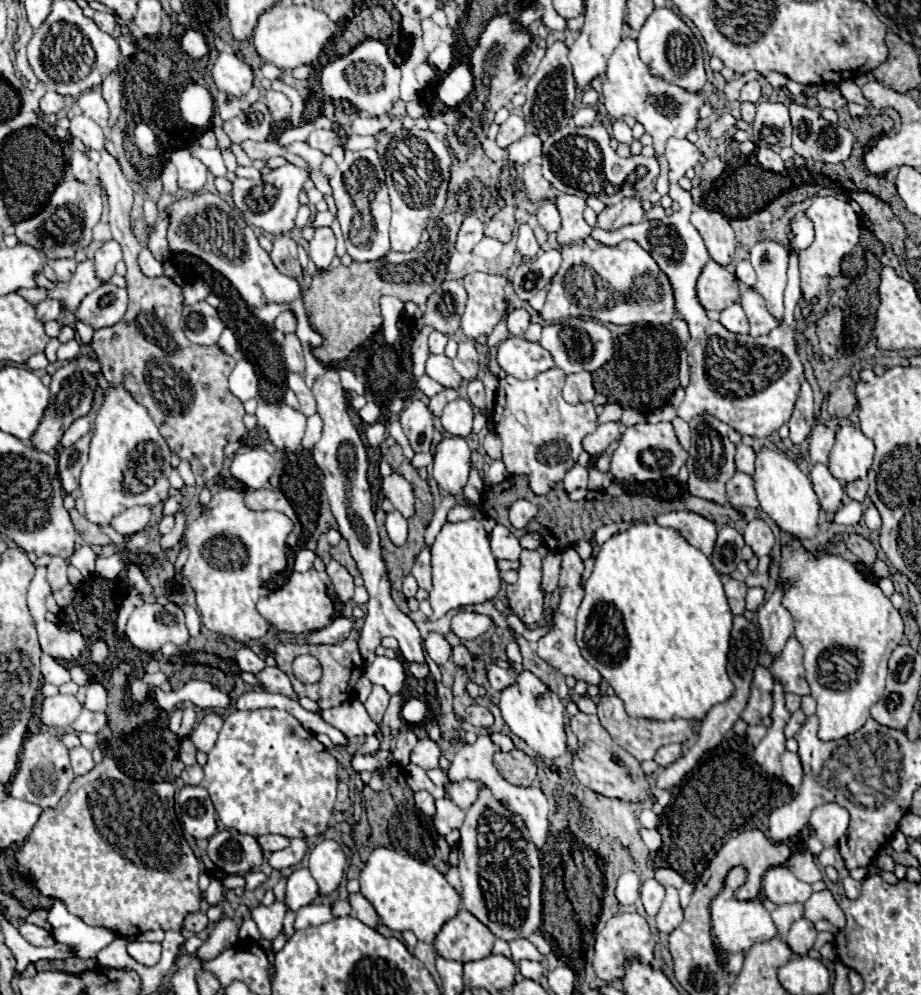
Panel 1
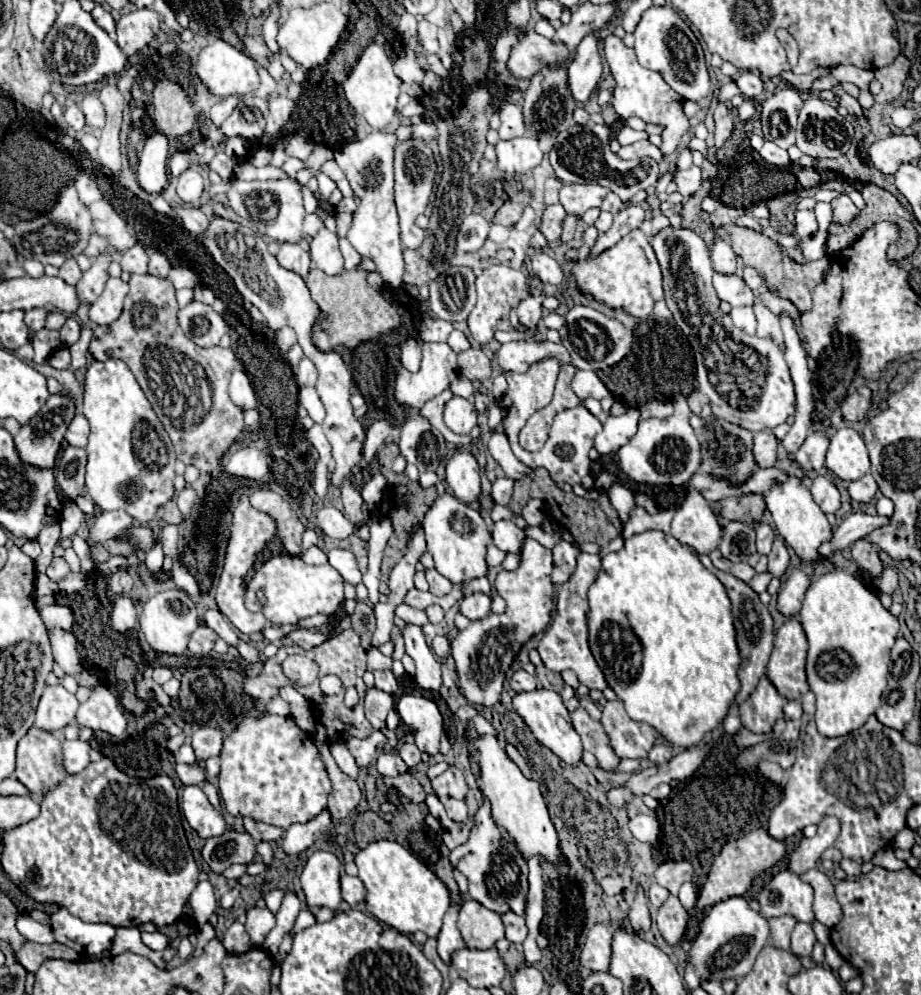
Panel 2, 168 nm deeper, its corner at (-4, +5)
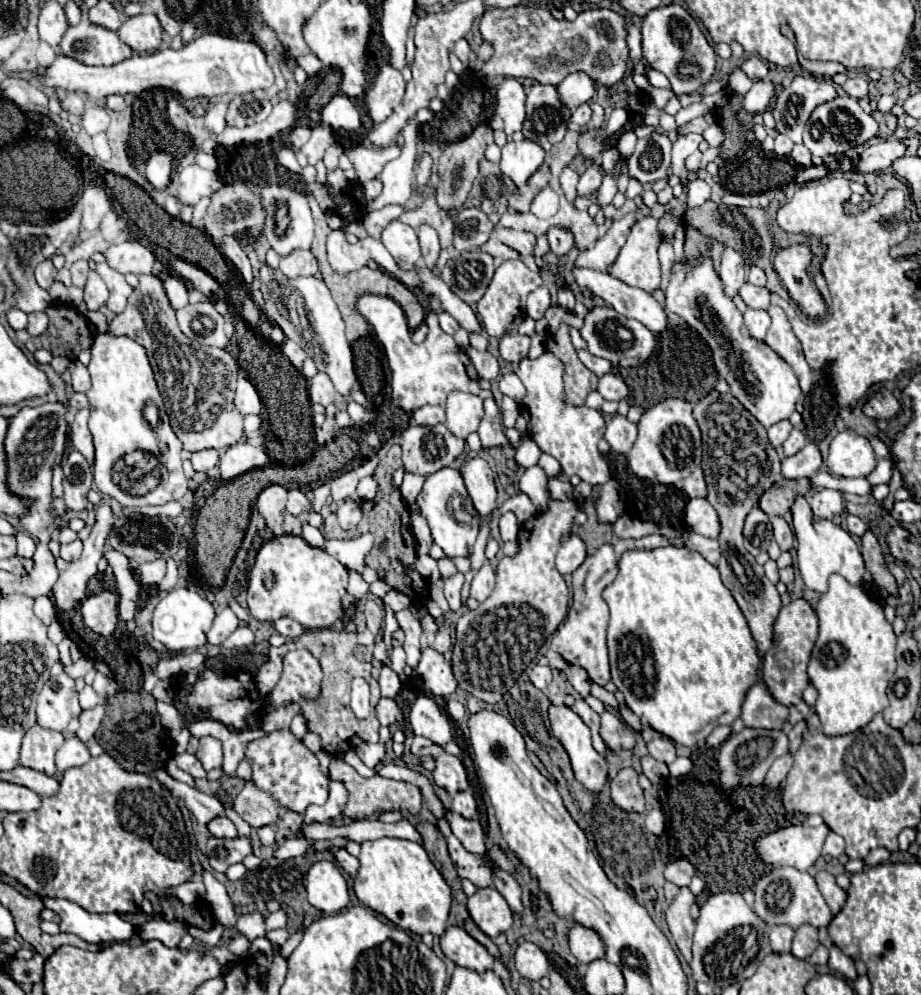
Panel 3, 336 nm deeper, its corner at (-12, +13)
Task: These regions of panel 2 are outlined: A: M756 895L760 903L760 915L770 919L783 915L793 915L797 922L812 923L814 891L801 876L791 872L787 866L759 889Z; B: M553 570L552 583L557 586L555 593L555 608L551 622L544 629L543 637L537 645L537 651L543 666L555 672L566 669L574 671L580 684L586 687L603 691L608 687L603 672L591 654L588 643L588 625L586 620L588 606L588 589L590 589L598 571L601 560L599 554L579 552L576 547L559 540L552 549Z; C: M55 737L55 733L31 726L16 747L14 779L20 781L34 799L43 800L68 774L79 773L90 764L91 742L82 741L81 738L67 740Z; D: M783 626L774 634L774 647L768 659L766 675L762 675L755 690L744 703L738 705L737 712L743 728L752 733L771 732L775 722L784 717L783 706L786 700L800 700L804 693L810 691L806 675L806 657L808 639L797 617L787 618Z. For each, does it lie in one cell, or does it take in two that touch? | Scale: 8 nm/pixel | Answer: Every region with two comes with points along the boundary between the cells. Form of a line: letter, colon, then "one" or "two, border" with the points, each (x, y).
A: one
B: two, border (579, 552), (576, 555), (574, 569), (570, 576), (557, 587)
C: two, border (62, 739), (62, 765), (67, 774)
D: two, border (766, 674), (775, 689), (785, 700)

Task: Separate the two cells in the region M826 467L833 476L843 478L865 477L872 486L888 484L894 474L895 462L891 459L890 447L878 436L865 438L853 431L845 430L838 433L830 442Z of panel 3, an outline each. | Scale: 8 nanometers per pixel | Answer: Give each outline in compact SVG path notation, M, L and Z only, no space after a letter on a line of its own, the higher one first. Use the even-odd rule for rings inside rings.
M845 430L838 433L830 443L826 467L833 476L867 478L875 469L875 450L864 436Z
M878 436L868 439L875 450L877 464L875 469L866 478L872 486L888 484L894 474L895 462L891 459L890 447L888 447Z

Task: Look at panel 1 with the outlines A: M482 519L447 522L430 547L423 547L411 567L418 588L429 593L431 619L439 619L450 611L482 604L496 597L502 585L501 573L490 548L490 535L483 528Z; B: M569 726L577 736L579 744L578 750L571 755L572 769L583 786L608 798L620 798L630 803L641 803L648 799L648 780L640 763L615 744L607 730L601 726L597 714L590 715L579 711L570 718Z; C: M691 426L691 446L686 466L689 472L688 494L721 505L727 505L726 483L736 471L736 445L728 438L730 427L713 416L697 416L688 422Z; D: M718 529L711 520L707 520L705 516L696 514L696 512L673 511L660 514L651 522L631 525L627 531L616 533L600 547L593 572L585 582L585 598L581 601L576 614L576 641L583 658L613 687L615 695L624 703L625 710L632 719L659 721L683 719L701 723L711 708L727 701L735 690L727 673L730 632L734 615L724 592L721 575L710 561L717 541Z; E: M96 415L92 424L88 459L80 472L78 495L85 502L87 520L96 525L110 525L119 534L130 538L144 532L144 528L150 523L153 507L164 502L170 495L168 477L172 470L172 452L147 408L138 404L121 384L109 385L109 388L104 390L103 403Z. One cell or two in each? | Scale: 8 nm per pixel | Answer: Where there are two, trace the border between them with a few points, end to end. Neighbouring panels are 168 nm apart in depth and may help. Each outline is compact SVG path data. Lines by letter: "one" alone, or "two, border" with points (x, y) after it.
A: two, border (430, 547), (431, 588), (429, 593)
B: one
C: one
D: two, border (651, 522), (672, 527), (688, 543), (709, 558)
E: two, border (151, 509), (145, 505), (133, 505), (117, 513), (110, 520), (110, 524)

